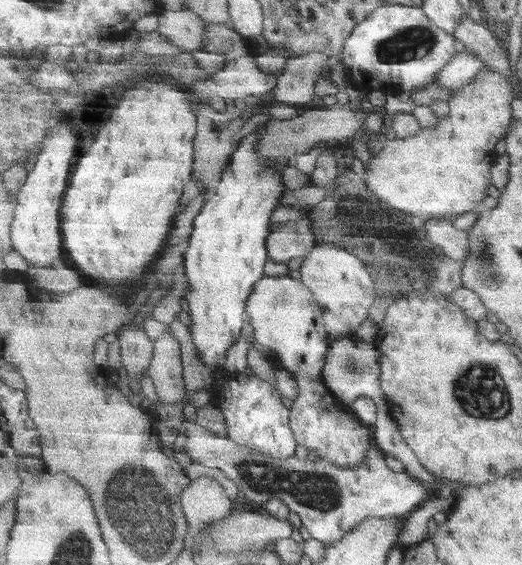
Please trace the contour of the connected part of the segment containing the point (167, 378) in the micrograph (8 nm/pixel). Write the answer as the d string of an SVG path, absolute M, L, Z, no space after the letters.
M168 330L154 342L153 359L148 374L153 379L162 404L175 403L185 399L185 379L181 363L181 345Z

